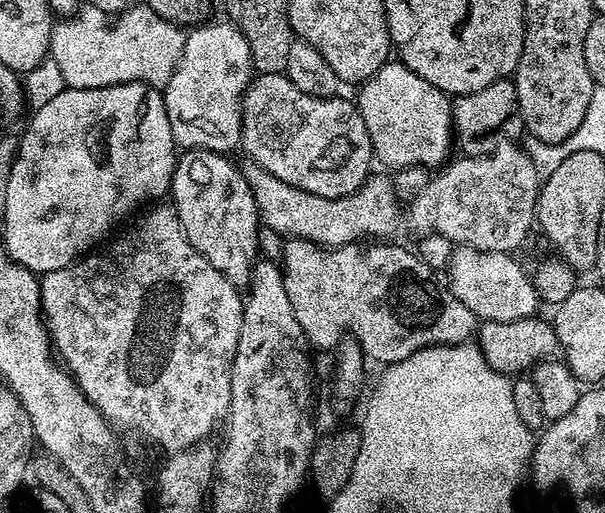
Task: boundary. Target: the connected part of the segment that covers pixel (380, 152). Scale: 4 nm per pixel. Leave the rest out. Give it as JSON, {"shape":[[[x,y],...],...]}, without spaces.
{"shape":[[[389,61],[378,69],[378,73],[374,73],[369,79],[359,84],[358,91],[360,91],[358,108],[372,142],[373,156],[377,160],[381,159],[386,166],[392,167],[391,169],[414,165],[436,169],[449,158],[448,150],[454,147],[452,99],[434,85],[430,85],[430,81],[422,81],[418,73],[411,71],[402,62]]]}

